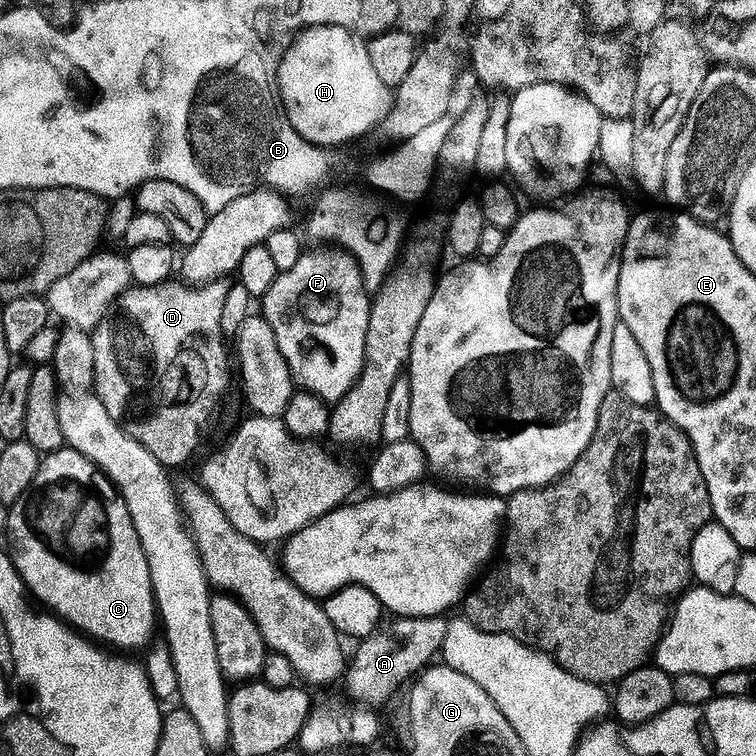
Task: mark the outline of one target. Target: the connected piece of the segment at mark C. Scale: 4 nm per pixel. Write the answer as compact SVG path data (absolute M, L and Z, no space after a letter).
M65 446L61 452L47 453L40 461L38 478L34 478L30 490L26 490L26 494L22 494L22 498L18 498L18 502L11 505L8 513L6 539L8 539L9 546L7 545L7 547L10 549L12 561L18 570L18 574L24 580L25 588L28 589L29 593L31 593L37 601L40 599L41 602L45 604L41 605L43 605L51 615L63 620L69 628L112 650L144 647L147 649L149 645L153 643L152 631L154 631L155 628L157 631L158 628L158 609L156 607L156 592L152 588L150 562L142 550L142 542L138 538L138 530L134 530L134 522L130 518L130 510L126 506L124 499L120 497L120 489L109 480L107 474L97 468L94 462L90 462L82 454L78 454L73 448L67 446Z

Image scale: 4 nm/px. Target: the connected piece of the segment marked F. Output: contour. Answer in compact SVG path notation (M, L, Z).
M324 248L321 252L305 251L293 269L277 275L274 286L270 286L270 290L262 298L262 304L264 304L262 315L268 319L270 326L274 326L274 338L278 338L278 348L282 350L282 356L286 358L286 362L290 366L293 380L303 391L312 393L313 396L317 396L329 406L339 404L344 399L345 394L360 380L360 375L364 369L364 355L366 354L366 330L370 330L370 314L372 313L370 292L364 283L363 274L360 273L360 265L347 252L333 248Z

